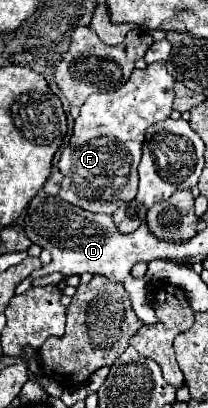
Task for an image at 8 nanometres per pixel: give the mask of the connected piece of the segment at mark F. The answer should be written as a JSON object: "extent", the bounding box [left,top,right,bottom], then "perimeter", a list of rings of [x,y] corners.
{"extent":[57,63,175,213],"perimeter":[[[149,63],[147,69],[135,69],[129,81],[111,93],[95,93],[83,103],[79,117],[73,125],[73,135],[69,139],[69,147],[63,149],[57,169],[63,173],[63,183],[59,189],[59,197],[71,205],[77,205],[89,213],[113,213],[123,203],[129,203],[137,195],[137,167],[141,159],[141,147],[145,141],[147,127],[169,119],[173,113],[173,91],[175,79],[165,69],[165,63]]]}

